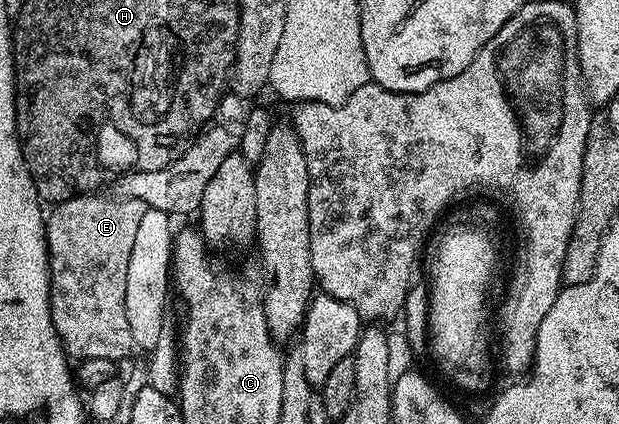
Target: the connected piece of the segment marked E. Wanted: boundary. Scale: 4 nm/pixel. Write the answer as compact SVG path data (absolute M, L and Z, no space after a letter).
M80 195L71 197L67 201L60 201L54 206L55 209L46 214L45 224L47 226L47 262L51 272L51 318L53 327L61 339L68 358L85 361L87 359L106 358L122 362L123 357L127 357L133 350L133 342L129 335L129 322L125 319L125 275L129 271L129 255L133 255L133 239L137 235L137 226L141 223L142 217L147 210L147 204L141 199L132 197L95 197L99 195Z

